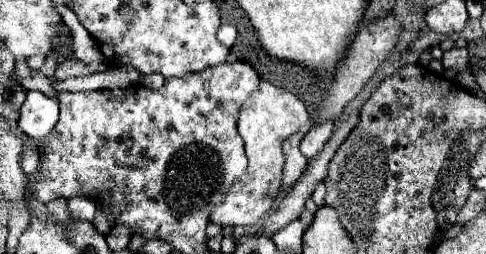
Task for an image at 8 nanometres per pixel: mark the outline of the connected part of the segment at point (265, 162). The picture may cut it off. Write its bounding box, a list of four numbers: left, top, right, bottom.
[210,81,310,227]

